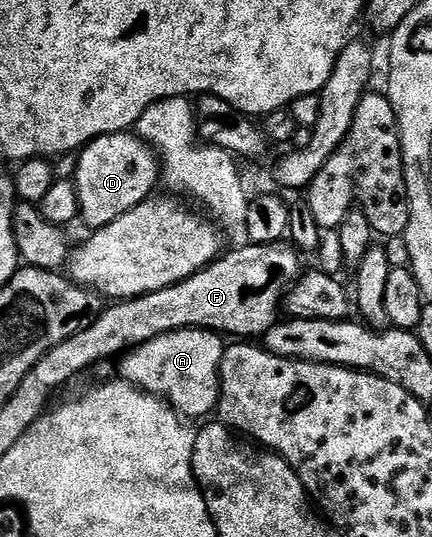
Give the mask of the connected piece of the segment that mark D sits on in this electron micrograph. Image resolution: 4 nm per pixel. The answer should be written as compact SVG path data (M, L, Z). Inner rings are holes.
M119 131L113 135L103 135L94 141L90 141L79 152L80 160L76 163L76 175L74 182L78 193L78 205L80 206L80 219L88 226L88 229L105 227L110 221L118 221L122 213L130 213L139 203L153 194L152 191L162 179L162 164L151 143L140 138L139 134Z

